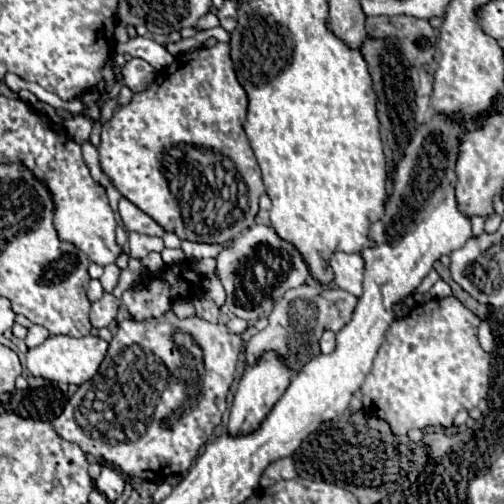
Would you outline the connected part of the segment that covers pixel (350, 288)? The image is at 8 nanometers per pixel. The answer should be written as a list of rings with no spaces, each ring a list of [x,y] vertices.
[[[336,252],[330,260],[334,276],[336,276],[336,286],[342,290],[362,296],[362,280],[364,280],[364,260],[360,254],[346,254],[346,252]]]

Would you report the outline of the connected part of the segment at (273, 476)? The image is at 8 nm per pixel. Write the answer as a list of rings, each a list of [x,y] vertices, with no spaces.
[[[280,458],[280,460],[272,462],[264,470],[264,474],[260,478],[260,488],[268,488],[278,480],[292,480],[292,478],[296,478],[296,470],[294,470],[292,458]]]

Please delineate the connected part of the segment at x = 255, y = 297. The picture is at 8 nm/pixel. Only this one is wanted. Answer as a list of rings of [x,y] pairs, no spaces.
[[[254,224],[244,230],[238,238],[232,240],[230,248],[224,248],[218,254],[218,276],[228,294],[226,308],[248,322],[264,318],[270,314],[276,300],[284,296],[286,290],[306,284],[308,280],[308,266],[296,254],[296,248],[290,242],[278,238],[278,234],[270,226]]]

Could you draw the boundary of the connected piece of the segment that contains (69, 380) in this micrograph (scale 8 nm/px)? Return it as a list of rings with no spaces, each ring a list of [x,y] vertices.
[[[50,336],[40,346],[30,348],[26,354],[26,368],[32,376],[46,378],[52,383],[82,384],[90,380],[100,362],[104,360],[104,354],[108,350],[108,342],[100,340],[98,336],[84,336],[84,338],[72,338],[72,336]]]

